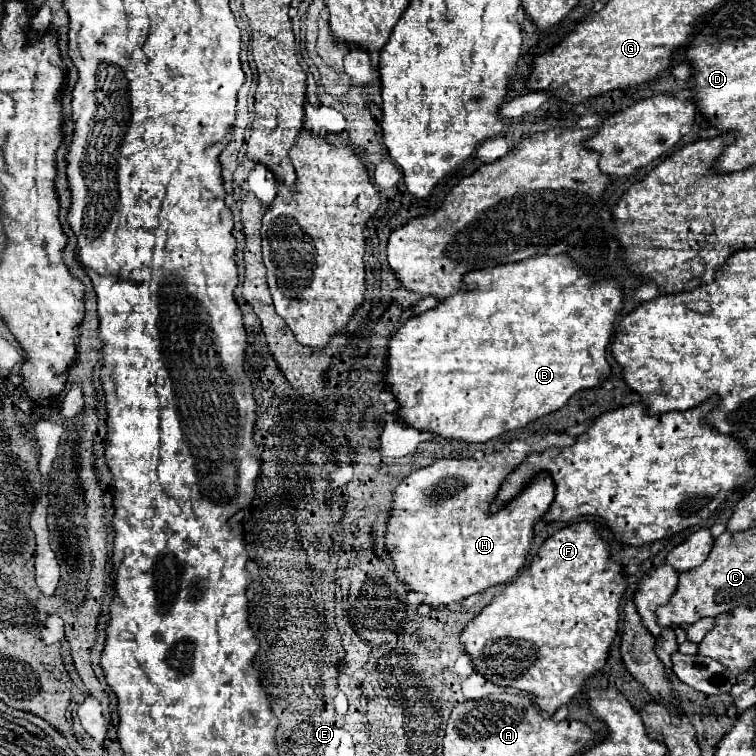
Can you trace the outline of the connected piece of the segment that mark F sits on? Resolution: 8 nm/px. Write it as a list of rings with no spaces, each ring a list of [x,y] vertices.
[[[577,522],[553,532],[537,550],[527,570],[505,586],[481,612],[465,626],[459,636],[465,652],[473,660],[475,672],[497,686],[511,686],[531,694],[539,710],[549,716],[565,706],[579,690],[585,678],[605,666],[609,646],[617,636],[619,602],[625,592],[621,566],[609,558],[609,546],[597,536],[591,522]]]

